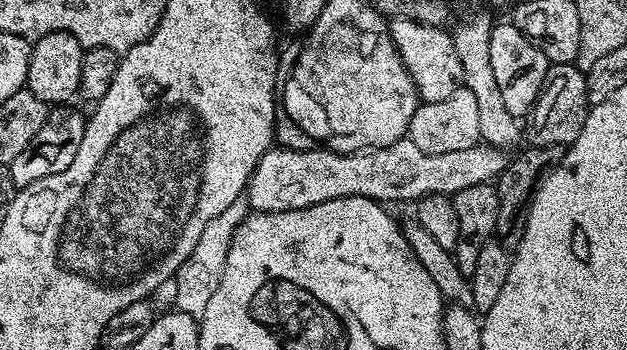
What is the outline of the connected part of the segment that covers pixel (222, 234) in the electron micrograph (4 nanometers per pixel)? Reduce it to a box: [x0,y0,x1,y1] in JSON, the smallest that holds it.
[174,192,250,319]

